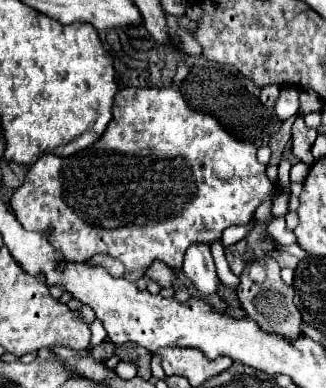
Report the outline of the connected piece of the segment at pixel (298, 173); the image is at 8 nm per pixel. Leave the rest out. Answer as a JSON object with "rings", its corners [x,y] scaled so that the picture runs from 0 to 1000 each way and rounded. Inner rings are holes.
{"rings":[[[914,415],[914,420],[902,420],[902,425],[896,425],[890,461],[896,461],[902,472],[926,472],[926,466],[945,456],[945,441],[951,441],[951,425],[945,425],[945,420]]]}

